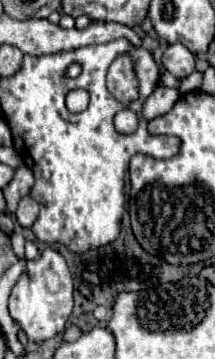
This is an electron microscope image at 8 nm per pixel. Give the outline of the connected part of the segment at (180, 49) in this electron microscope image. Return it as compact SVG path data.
M181 43L169 45L161 57L161 65L175 77L185 79L195 71L195 57L189 49L185 49Z

